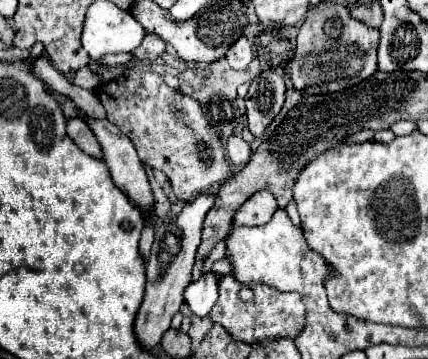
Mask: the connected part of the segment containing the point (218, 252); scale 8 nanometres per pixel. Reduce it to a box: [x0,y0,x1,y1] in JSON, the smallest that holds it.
[203,231,231,273]

